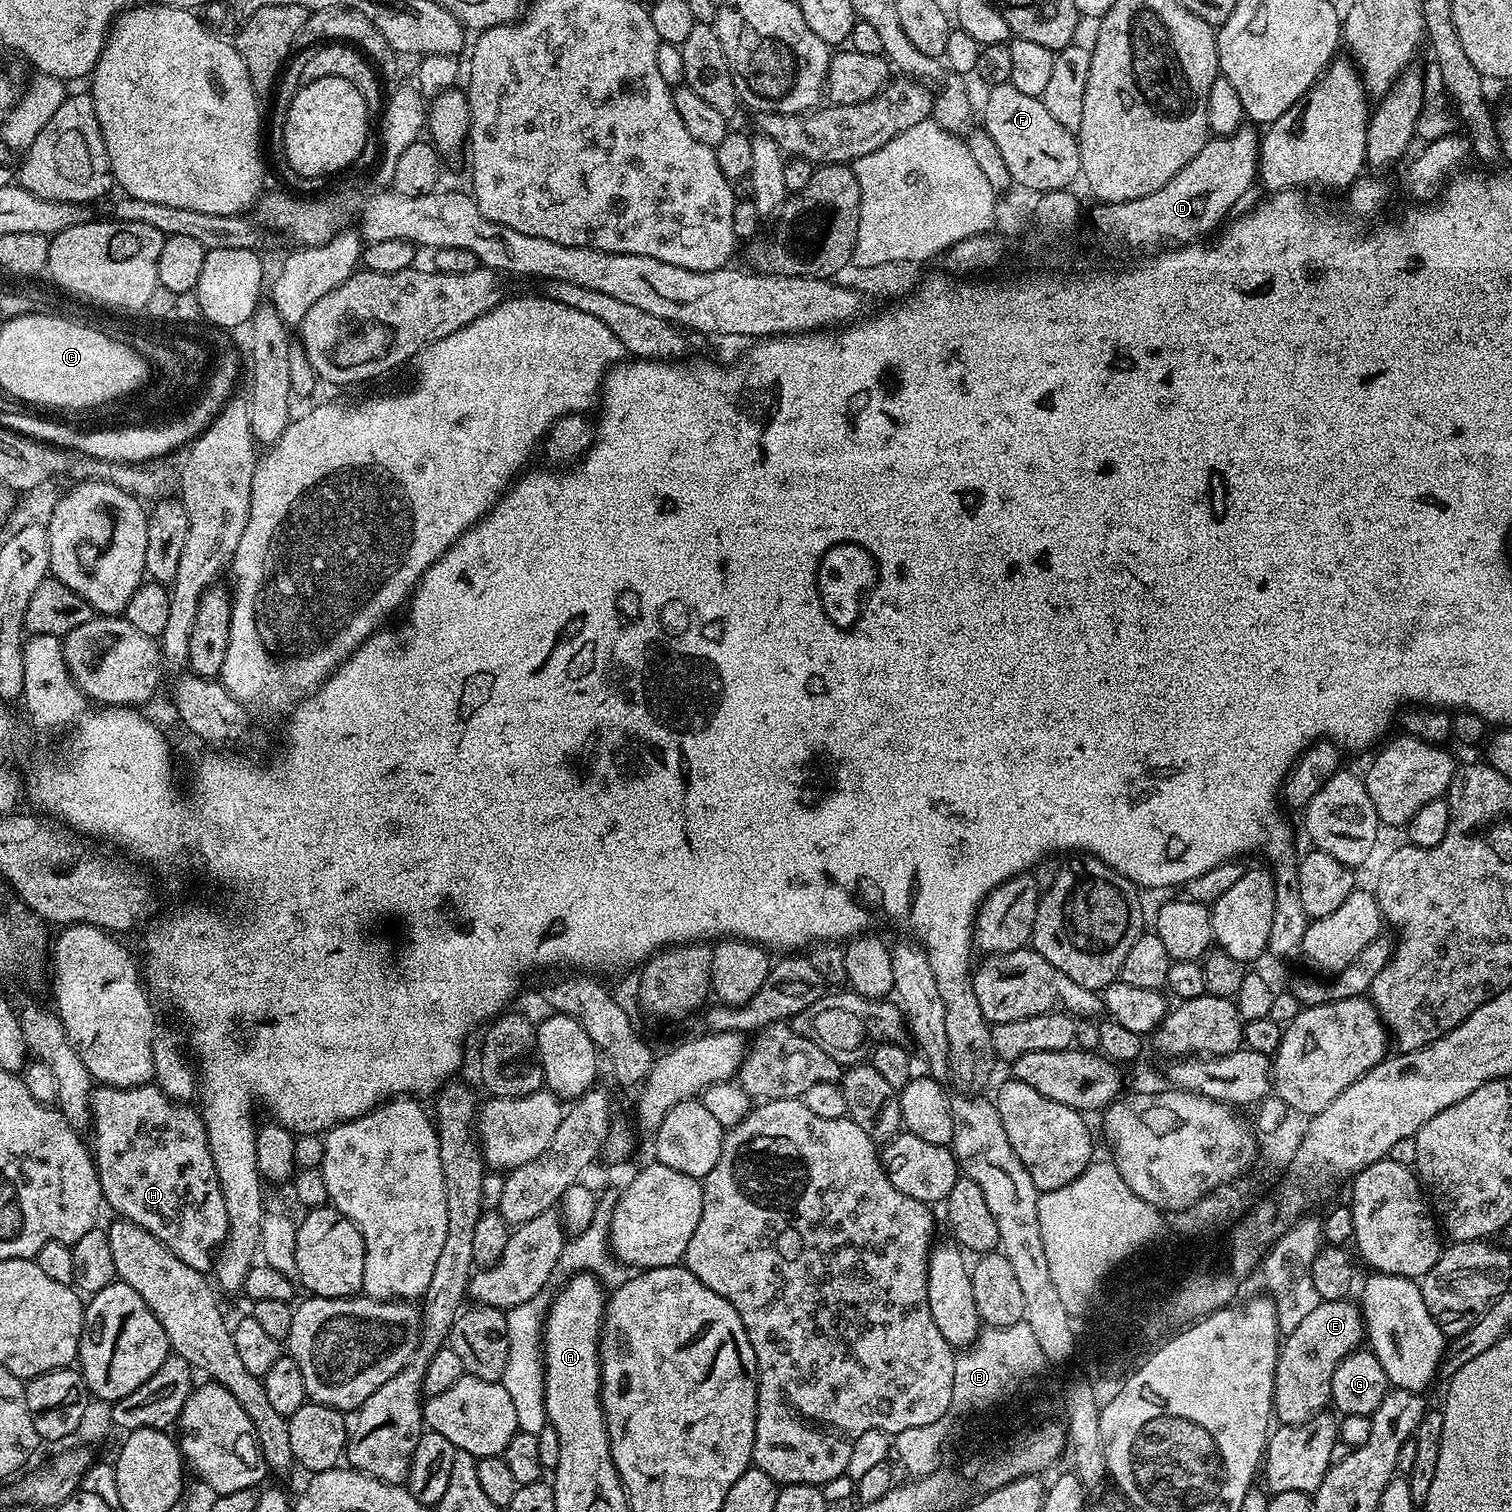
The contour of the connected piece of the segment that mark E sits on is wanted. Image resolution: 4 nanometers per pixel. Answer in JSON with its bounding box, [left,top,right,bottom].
[1272,1298,1365,1426]

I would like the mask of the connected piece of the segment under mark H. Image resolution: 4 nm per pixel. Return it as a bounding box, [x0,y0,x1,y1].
[90,1082,230,1274]

